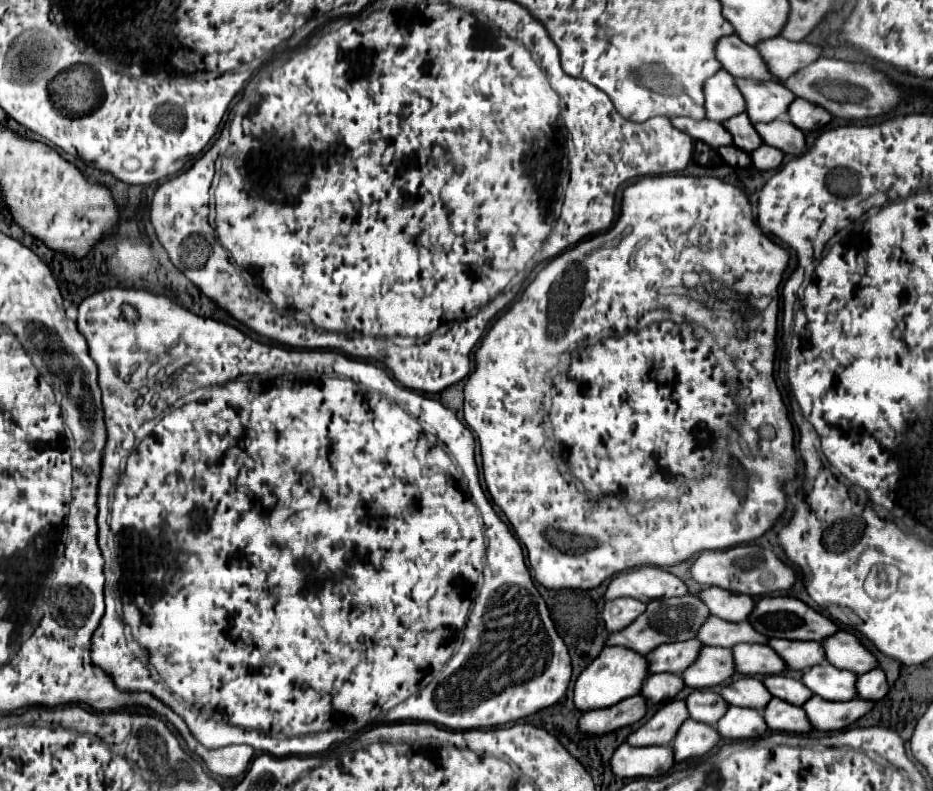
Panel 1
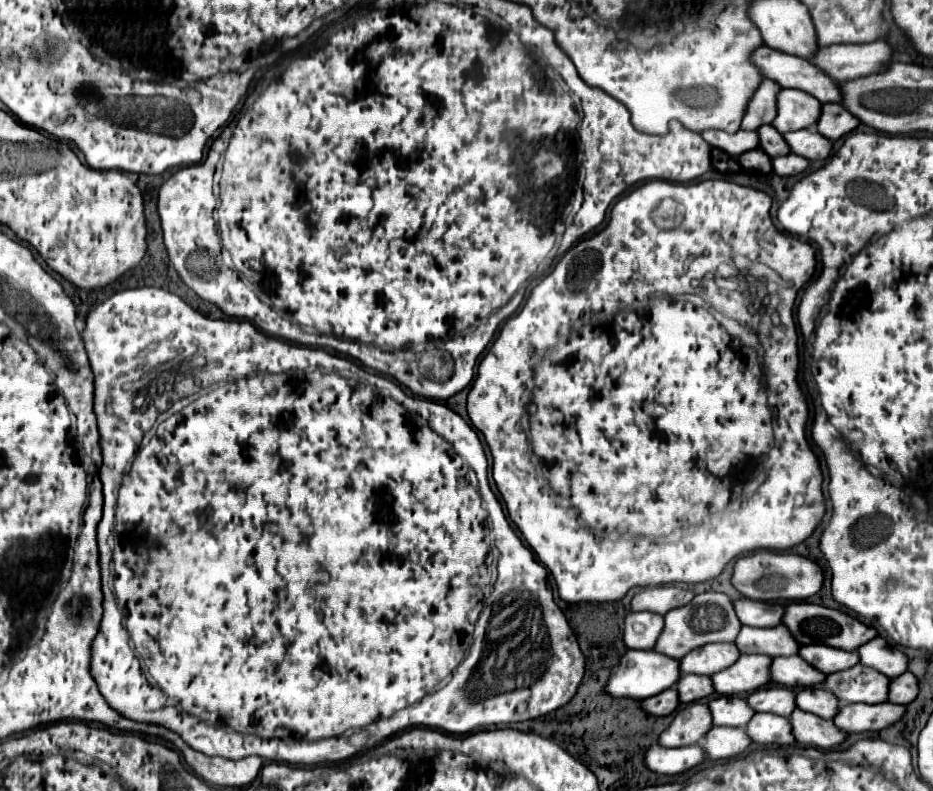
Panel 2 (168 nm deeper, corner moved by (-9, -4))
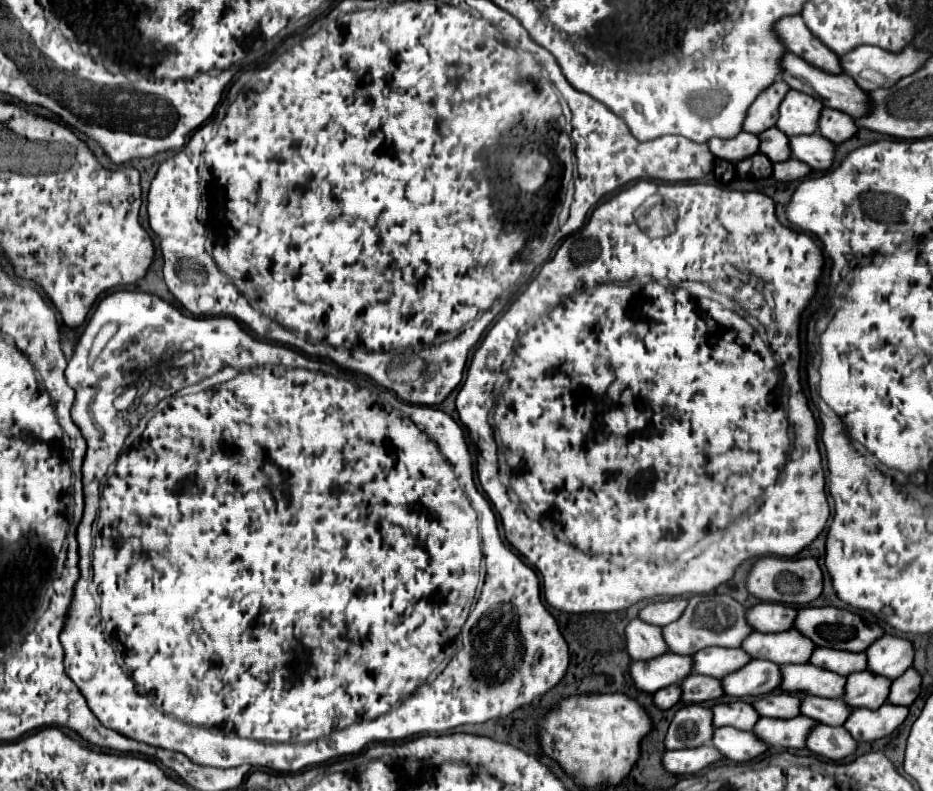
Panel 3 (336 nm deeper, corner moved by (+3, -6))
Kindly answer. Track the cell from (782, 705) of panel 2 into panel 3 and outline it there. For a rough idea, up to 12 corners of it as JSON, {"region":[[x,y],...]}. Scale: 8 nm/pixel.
{"region":[[770,693],[754,703],[762,717],[792,719],[802,699]]}

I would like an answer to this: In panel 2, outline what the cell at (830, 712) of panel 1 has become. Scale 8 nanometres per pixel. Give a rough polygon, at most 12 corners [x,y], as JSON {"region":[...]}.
{"region":[[852,703],[838,709],[844,733],[880,731],[904,715],[904,705]]}

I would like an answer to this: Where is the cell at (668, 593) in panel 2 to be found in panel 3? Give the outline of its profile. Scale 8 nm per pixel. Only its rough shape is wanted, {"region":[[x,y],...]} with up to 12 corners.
{"region":[[684,597],[650,603],[638,617],[664,627],[684,613]]}

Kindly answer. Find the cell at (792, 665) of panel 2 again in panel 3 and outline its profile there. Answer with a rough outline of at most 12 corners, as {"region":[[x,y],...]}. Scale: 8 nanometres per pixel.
{"region":[[812,663],[782,665],[782,689],[840,699],[846,677]]}

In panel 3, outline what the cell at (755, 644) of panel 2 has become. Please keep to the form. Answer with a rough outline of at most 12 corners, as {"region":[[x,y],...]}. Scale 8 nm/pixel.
{"region":[[798,629],[754,631],[742,649],[778,665],[808,663],[816,645]]}

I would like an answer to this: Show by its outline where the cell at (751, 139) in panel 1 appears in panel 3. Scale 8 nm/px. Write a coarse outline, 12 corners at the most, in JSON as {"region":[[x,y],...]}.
{"region":[[772,127],[760,135],[760,151],[772,163],[790,159],[790,139]]}

